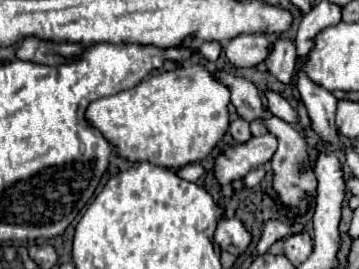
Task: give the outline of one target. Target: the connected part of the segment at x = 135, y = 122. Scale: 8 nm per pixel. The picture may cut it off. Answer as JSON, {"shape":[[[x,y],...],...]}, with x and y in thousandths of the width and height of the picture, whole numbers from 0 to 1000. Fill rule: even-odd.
{"shape":[[[510,234],[510,257],[465,257],[465,264],[432,271],[421,286],[409,286],[404,301],[393,301],[370,331],[354,331],[354,338],[337,338],[326,353],[287,361],[287,368],[253,383],[248,405],[242,405],[242,442],[292,502],[292,517],[304,517],[326,546],[326,569],[343,576],[348,591],[359,591],[359,599],[421,599],[432,613],[460,613],[460,621],[476,621],[476,628],[499,628],[499,621],[515,621],[526,606],[565,599],[621,524],[621,509],[638,487],[638,368],[643,368],[643,346],[632,346],[632,323],[616,301],[599,301],[599,286],[588,286],[588,264],[571,242],[560,242],[560,234]]]}

